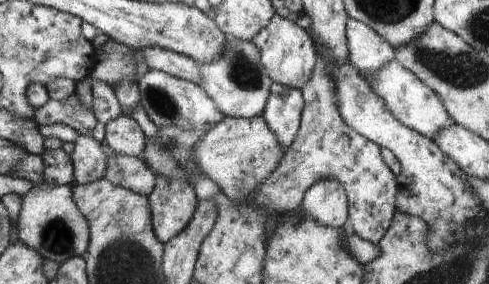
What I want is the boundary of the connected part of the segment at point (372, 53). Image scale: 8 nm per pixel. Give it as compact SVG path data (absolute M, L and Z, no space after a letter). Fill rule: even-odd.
M347 17L345 39L348 61L361 75L374 74L385 63L394 59L394 51L367 24Z

